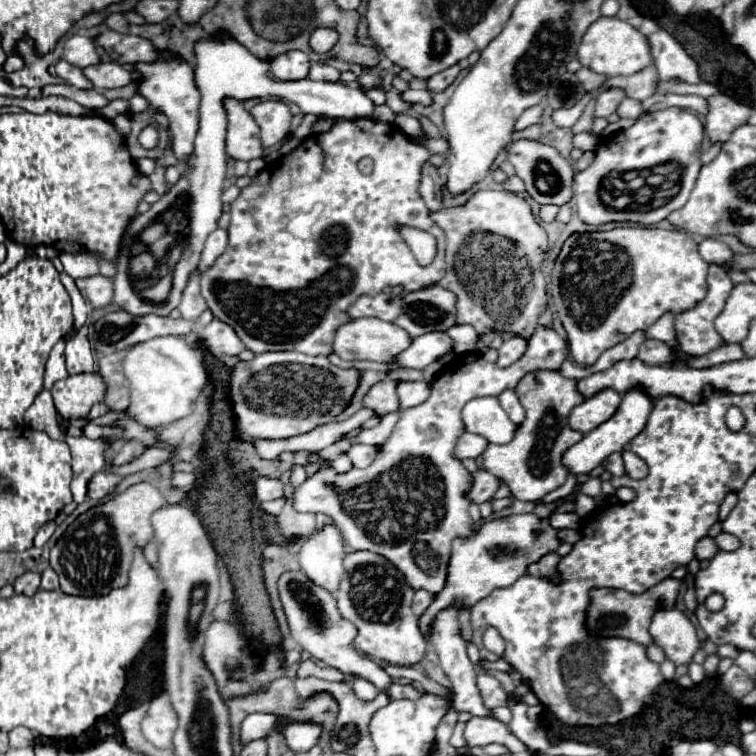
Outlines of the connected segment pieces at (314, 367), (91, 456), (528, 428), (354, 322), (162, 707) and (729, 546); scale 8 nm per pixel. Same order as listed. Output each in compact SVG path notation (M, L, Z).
M297 351L259 353L251 361L239 361L229 381L229 397L235 413L235 429L243 437L287 439L303 435L337 417L349 403L359 383L359 371L331 365L327 357L311 357Z
M65 437L67 445L71 447L71 455L73 455L73 481L71 481L71 495L75 503L83 503L87 497L87 481L99 473L105 467L105 449L109 447L107 439L87 439L87 437Z
M559 371L527 373L515 387L515 393L527 411L525 421L517 427L511 443L489 445L483 451L481 459L483 467L511 489L513 499L541 501L547 493L561 487L567 479L567 469L561 463L563 453L583 439L581 433L569 429L567 417L575 405L585 401L585 397L577 391L577 379L565 379Z
M361 317L361 319L351 319L345 325L341 325L335 331L333 339L333 353L339 355L345 361L353 359L369 359L369 361L391 361L397 353L407 349L411 343L411 337L397 327L395 323L385 323L377 321L373 317Z
M163 691L149 703L147 717L141 723L143 735L161 749L171 749L171 739L177 729L177 713L171 707L169 695Z
M719 533L719 535L715 537L715 543L717 543L717 547L719 547L721 551L735 551L735 549L741 545L741 541L737 541L737 537L733 537L733 535L729 535L729 533Z

